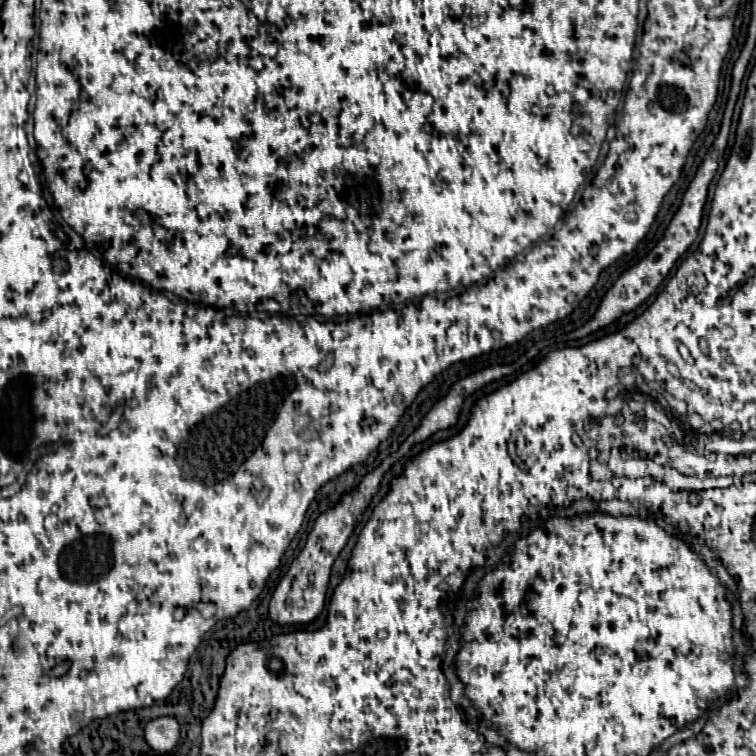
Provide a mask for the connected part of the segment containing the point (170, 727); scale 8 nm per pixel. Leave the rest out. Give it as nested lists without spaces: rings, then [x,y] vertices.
[[[158,717],[146,725],[144,737],[150,747],[170,751],[180,737],[180,727],[174,717]]]

